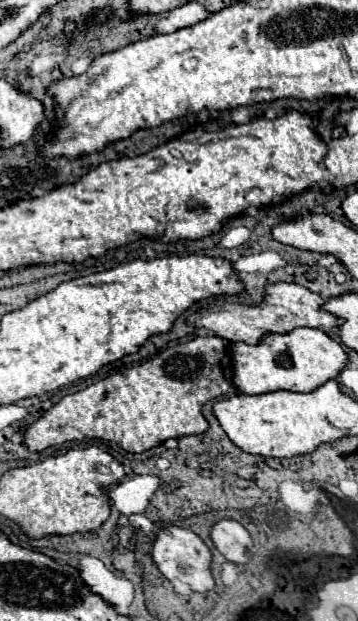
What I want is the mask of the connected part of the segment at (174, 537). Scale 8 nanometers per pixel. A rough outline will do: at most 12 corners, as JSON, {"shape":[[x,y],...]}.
{"shape":[[162,527],[152,559],[166,579],[214,589],[212,553],[190,529]]}

